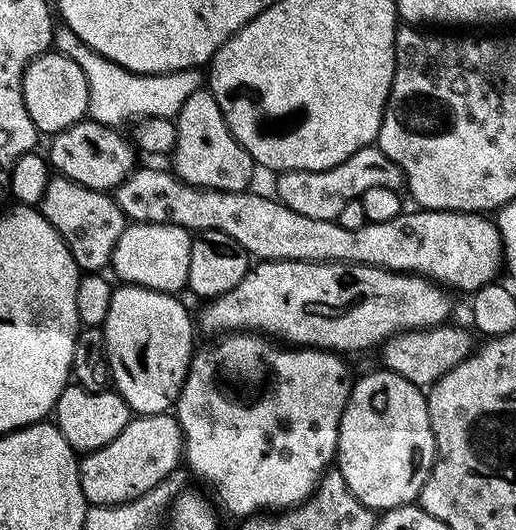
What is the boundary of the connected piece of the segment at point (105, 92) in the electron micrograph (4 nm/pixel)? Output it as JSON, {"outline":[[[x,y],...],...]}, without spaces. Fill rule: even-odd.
{"outline":[[[66,28],[56,29],[53,46],[58,53],[73,59],[77,68],[85,72],[89,88],[88,115],[106,126],[119,128],[122,122],[153,117],[174,119],[181,104],[185,104],[185,100],[189,100],[189,96],[193,96],[193,92],[197,92],[205,82],[204,75],[202,78],[198,69],[178,70],[168,74],[134,74],[113,64],[113,60],[93,52],[72,30]]]}

